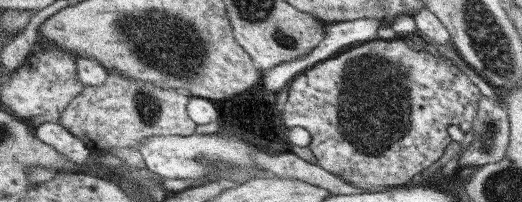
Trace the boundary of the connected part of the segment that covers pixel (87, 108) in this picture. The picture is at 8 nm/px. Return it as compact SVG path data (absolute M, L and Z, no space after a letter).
M109 70L109 78L101 86L89 86L63 112L61 124L79 136L91 150L107 150L113 146L141 146L147 136L193 136L197 122L187 112L191 96L175 88L163 88L147 80L129 78L119 70Z

